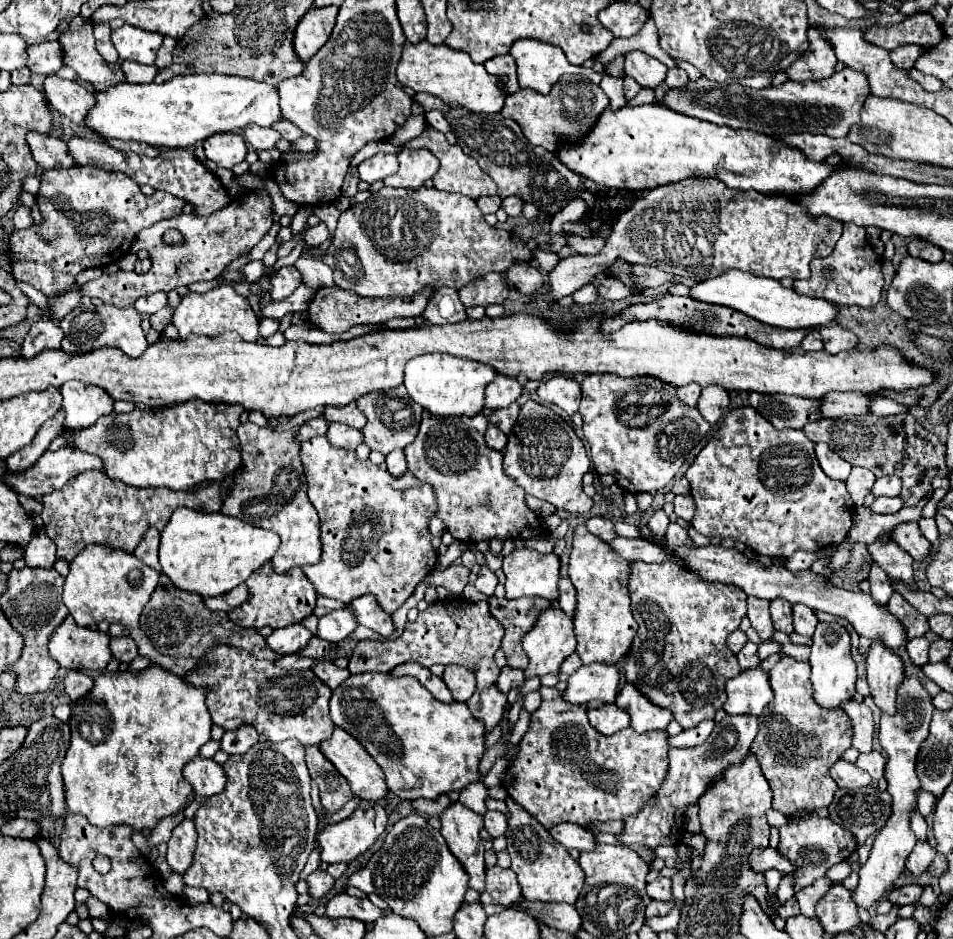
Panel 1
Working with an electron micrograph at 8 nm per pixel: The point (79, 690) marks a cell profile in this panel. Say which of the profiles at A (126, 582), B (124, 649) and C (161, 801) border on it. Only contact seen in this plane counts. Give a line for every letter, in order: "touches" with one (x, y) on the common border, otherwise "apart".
A: apart
B: apart
C: touches (89, 691)

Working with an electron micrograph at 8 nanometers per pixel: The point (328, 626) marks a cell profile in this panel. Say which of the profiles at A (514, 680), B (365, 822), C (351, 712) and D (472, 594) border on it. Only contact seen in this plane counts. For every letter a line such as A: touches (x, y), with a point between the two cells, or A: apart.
A: apart
B: apart
C: apart
D: apart

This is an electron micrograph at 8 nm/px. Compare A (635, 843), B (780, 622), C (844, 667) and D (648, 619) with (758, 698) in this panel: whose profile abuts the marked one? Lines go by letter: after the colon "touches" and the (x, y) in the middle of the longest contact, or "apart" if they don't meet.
A: touches (742, 713)
B: apart
C: apart
D: touches (725, 689)

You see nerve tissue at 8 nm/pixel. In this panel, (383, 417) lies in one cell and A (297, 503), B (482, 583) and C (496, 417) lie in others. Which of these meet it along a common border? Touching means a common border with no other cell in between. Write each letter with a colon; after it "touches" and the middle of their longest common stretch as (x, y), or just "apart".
A: apart
B: apart
C: apart

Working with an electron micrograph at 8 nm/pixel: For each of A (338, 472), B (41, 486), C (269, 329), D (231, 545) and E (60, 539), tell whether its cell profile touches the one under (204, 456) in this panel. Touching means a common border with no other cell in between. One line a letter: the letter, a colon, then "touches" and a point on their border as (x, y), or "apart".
A: apart
B: touches (88, 452)
C: apart
D: apart
E: touches (165, 487)

